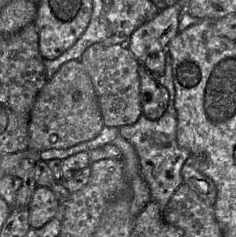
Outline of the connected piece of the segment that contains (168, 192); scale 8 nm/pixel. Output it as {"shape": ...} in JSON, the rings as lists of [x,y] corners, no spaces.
{"shape":[[[164,113],[159,119],[150,120],[142,114],[135,123],[118,129],[119,135],[134,147],[141,165],[142,177],[150,189],[151,200],[157,202],[163,211],[175,190],[184,182],[181,170],[191,155],[189,150],[180,147],[177,143],[176,118]]]}

